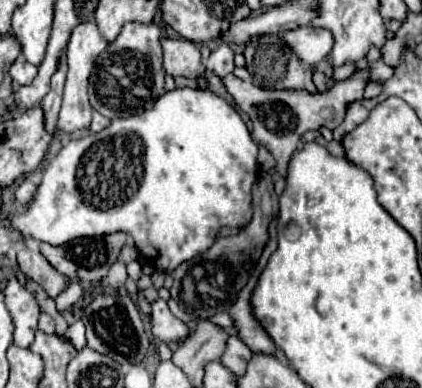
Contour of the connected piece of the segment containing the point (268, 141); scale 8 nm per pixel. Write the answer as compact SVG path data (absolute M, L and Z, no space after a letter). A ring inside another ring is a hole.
M362 70L344 82L334 84L324 94L318 94L318 92L308 94L304 90L266 90L266 88L254 86L252 82L244 82L234 74L228 74L222 82L226 90L232 94L232 98L236 100L238 108L242 108L242 112L248 114L248 118L252 120L252 140L258 146L264 146L274 156L278 172L286 176L290 156L298 150L302 134L308 130L318 130L322 126L334 130L344 120L346 108L352 102L362 100L362 94L366 88L366 72L368 70Z

